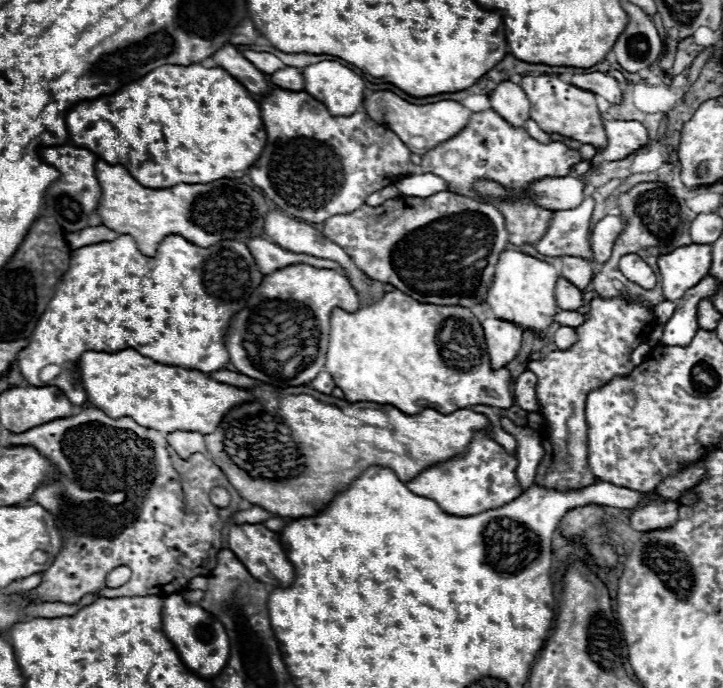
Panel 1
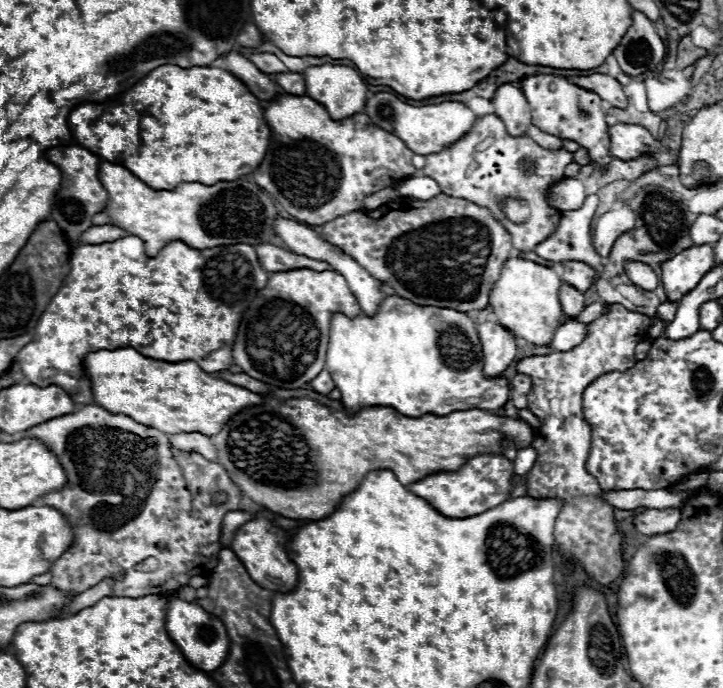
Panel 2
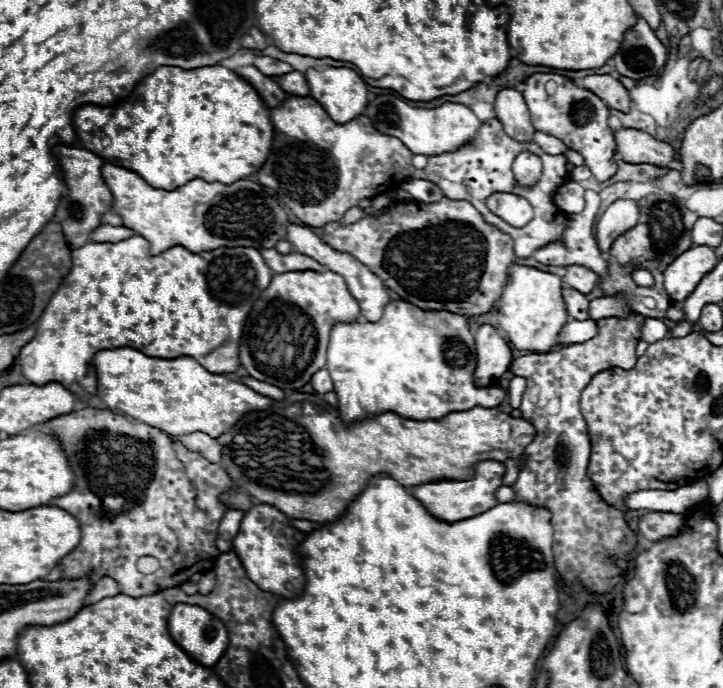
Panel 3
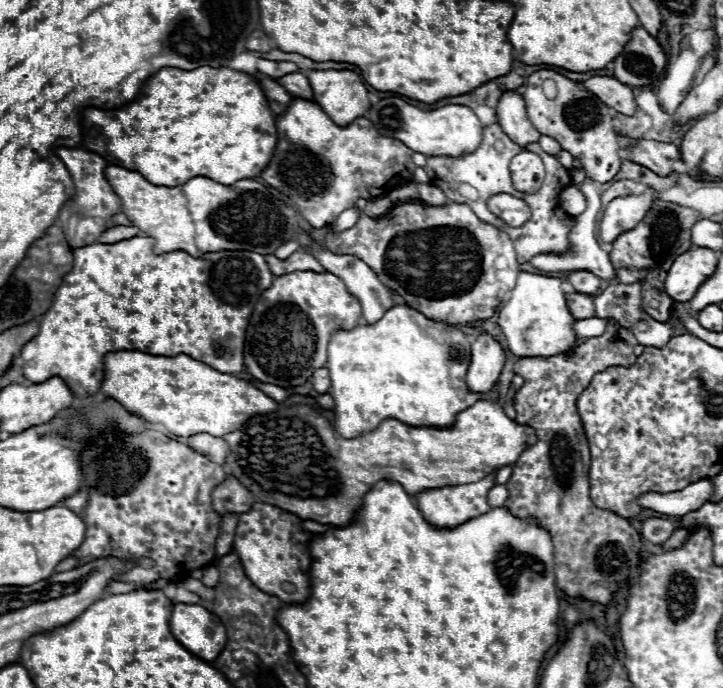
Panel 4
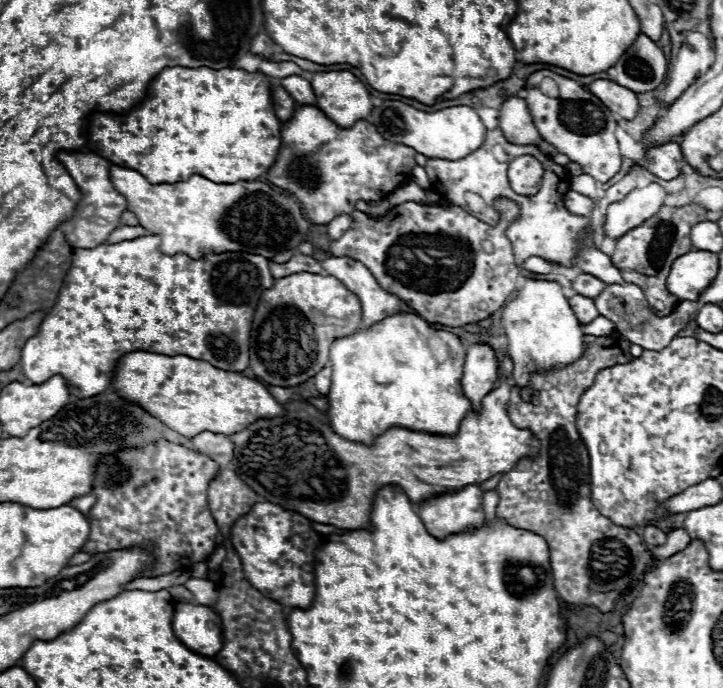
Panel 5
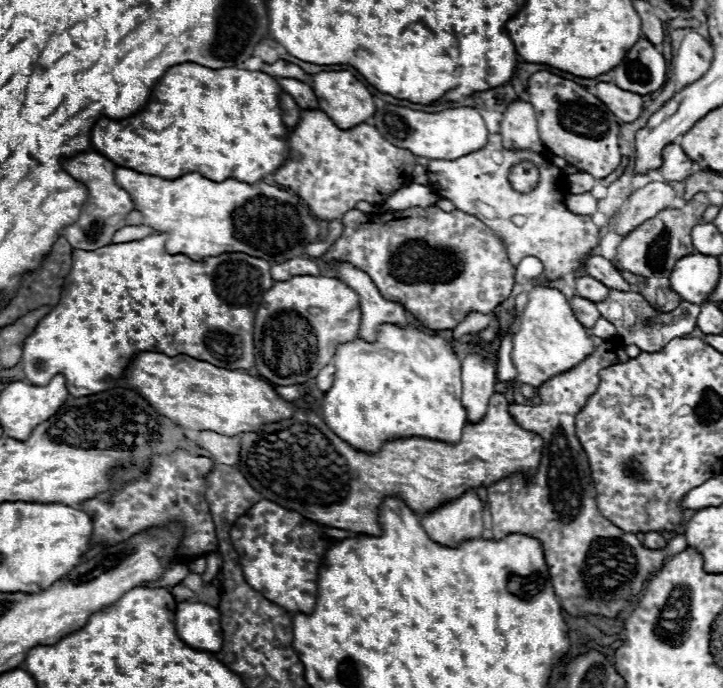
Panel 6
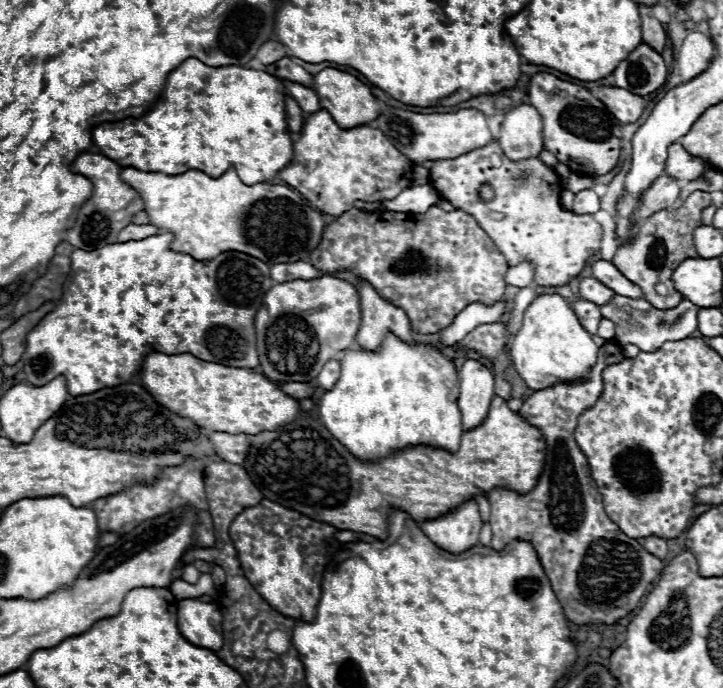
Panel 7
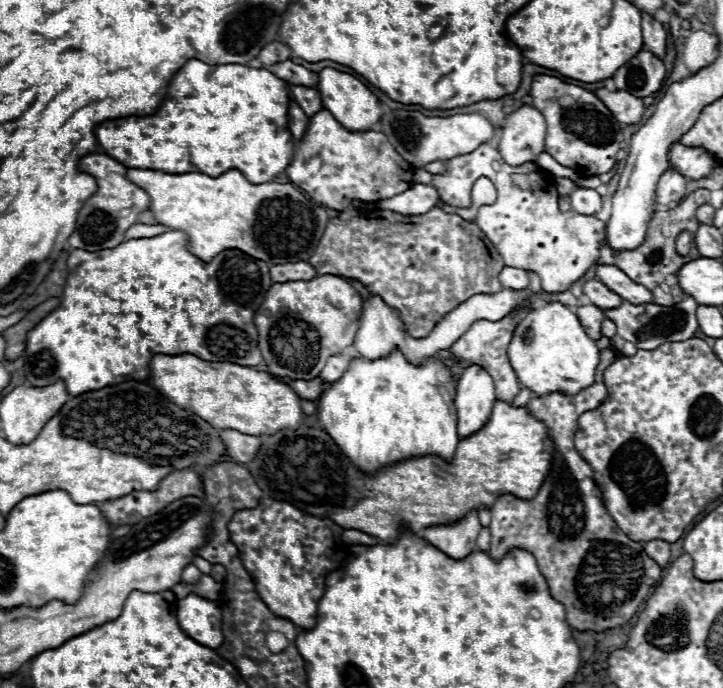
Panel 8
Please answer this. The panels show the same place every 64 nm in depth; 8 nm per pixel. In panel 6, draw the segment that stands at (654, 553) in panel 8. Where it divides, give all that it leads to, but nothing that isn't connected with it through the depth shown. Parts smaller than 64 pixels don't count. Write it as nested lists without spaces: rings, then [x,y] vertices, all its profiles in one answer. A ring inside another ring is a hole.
[[[646,532],[646,534],[644,534],[644,538],[642,538],[642,544],[644,544],[646,548],[660,550],[660,548],[664,548],[666,540],[664,540],[664,538],[662,538],[662,534],[658,534],[658,532]]]

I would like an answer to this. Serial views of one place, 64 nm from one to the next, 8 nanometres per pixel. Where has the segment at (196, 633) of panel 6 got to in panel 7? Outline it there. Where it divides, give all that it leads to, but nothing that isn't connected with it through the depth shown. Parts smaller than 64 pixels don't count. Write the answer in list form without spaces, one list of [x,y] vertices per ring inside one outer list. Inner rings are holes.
[[[186,598],[178,602],[178,630],[194,646],[222,648],[222,614],[216,604]]]

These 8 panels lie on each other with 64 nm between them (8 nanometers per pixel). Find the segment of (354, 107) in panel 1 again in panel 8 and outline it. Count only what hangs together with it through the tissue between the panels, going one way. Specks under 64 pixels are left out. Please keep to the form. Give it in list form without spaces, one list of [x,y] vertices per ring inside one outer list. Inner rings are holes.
[[[324,68],[318,72],[316,90],[320,92],[322,106],[346,128],[346,130],[370,130],[382,118],[382,106],[378,98],[364,86],[358,78],[338,72],[334,68]]]

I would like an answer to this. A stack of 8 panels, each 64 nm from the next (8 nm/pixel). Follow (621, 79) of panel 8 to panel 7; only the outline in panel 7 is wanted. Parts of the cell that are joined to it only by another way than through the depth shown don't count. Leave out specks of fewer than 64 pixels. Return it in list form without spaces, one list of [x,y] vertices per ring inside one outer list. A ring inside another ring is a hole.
[[[644,42],[638,44],[638,48],[634,48],[630,56],[614,70],[616,86],[638,96],[658,90],[666,82],[666,76],[668,68],[664,58]]]

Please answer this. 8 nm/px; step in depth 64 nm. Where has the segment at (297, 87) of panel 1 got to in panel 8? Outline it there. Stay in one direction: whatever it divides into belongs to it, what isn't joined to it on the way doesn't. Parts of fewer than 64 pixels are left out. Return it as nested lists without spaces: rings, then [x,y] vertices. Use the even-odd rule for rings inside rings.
[[[290,84],[288,88],[290,88],[290,96],[298,102],[298,106],[308,116],[314,116],[316,112],[322,110],[322,100],[316,88],[306,88],[306,86],[296,86],[296,84]]]

